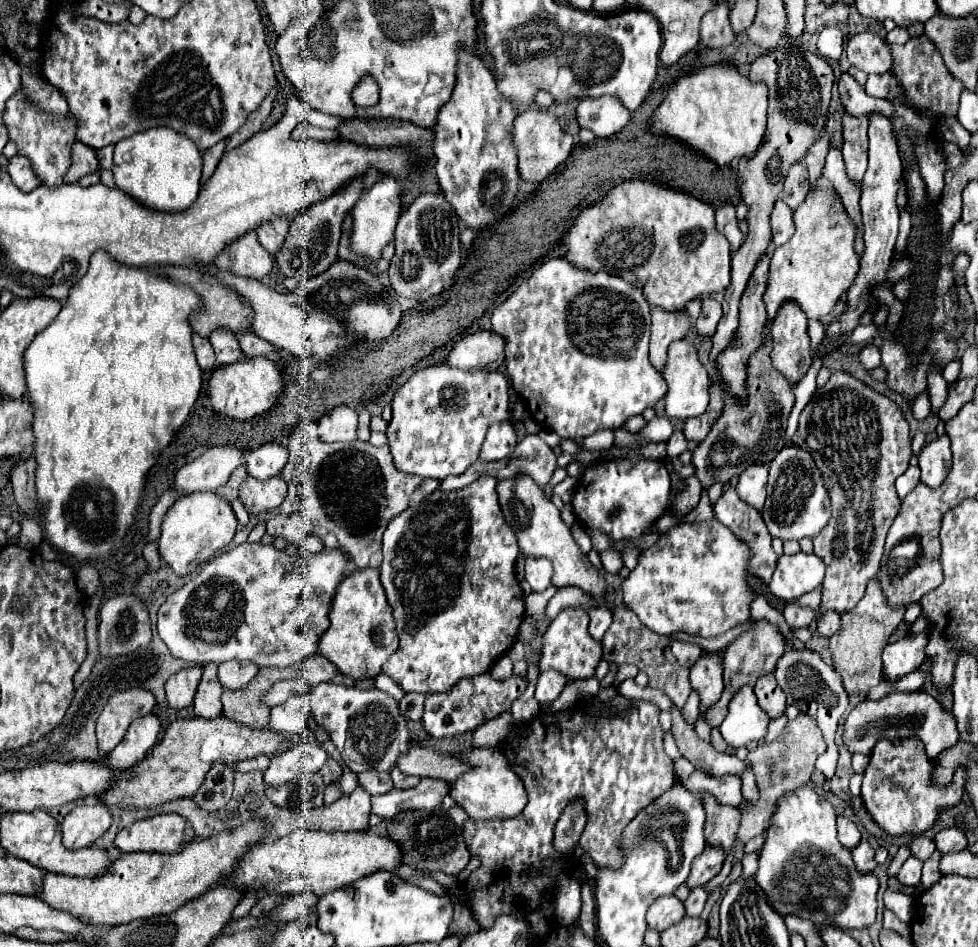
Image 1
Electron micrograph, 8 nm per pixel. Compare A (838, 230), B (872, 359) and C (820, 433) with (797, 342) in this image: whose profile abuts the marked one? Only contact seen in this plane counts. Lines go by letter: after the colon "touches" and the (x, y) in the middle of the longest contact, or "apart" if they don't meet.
A: touches (791, 302)
B: apart
C: apart

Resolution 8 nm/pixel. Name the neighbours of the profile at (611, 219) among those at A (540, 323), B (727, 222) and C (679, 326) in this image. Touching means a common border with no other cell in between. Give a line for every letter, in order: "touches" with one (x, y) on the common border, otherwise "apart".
A: touches (612, 273)
B: touches (721, 233)
C: touches (667, 309)

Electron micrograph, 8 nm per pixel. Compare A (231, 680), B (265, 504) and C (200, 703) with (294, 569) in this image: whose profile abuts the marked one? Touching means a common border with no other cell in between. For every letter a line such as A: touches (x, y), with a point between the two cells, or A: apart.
A: touches (240, 660)
B: apart
C: touches (211, 662)

